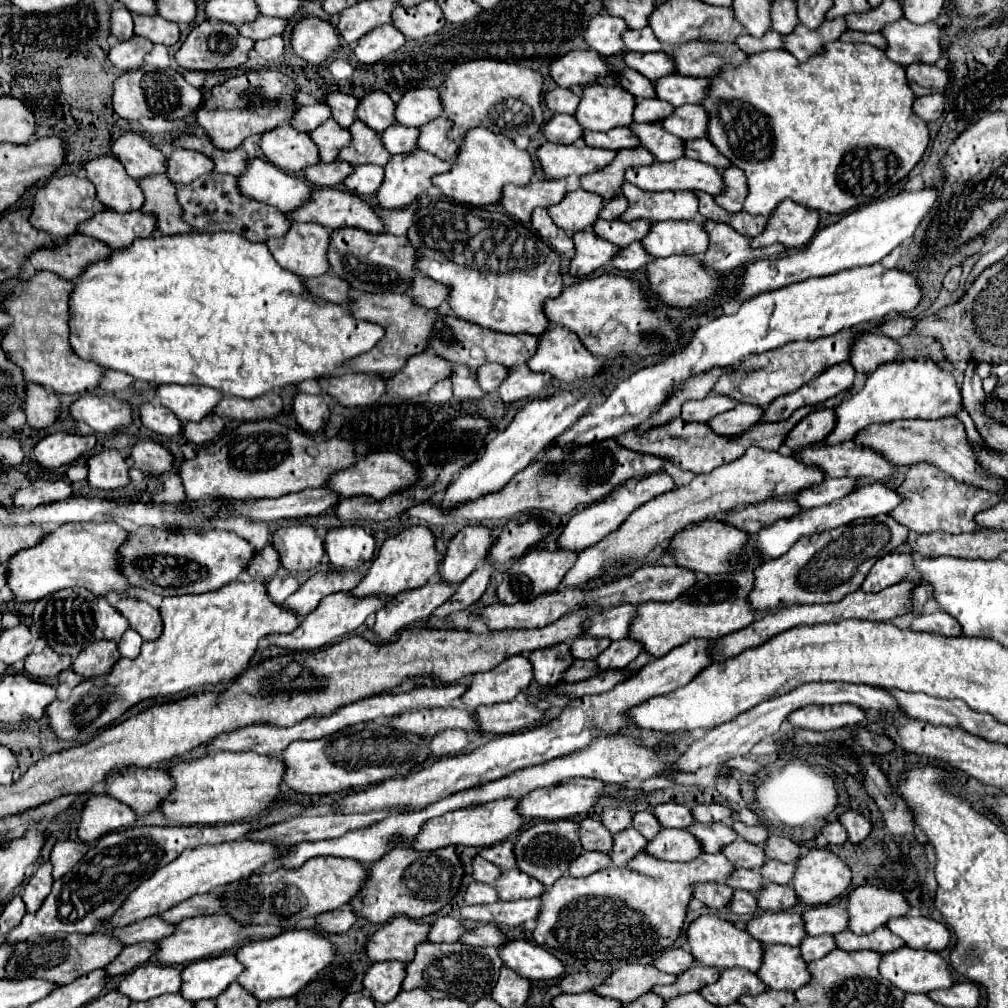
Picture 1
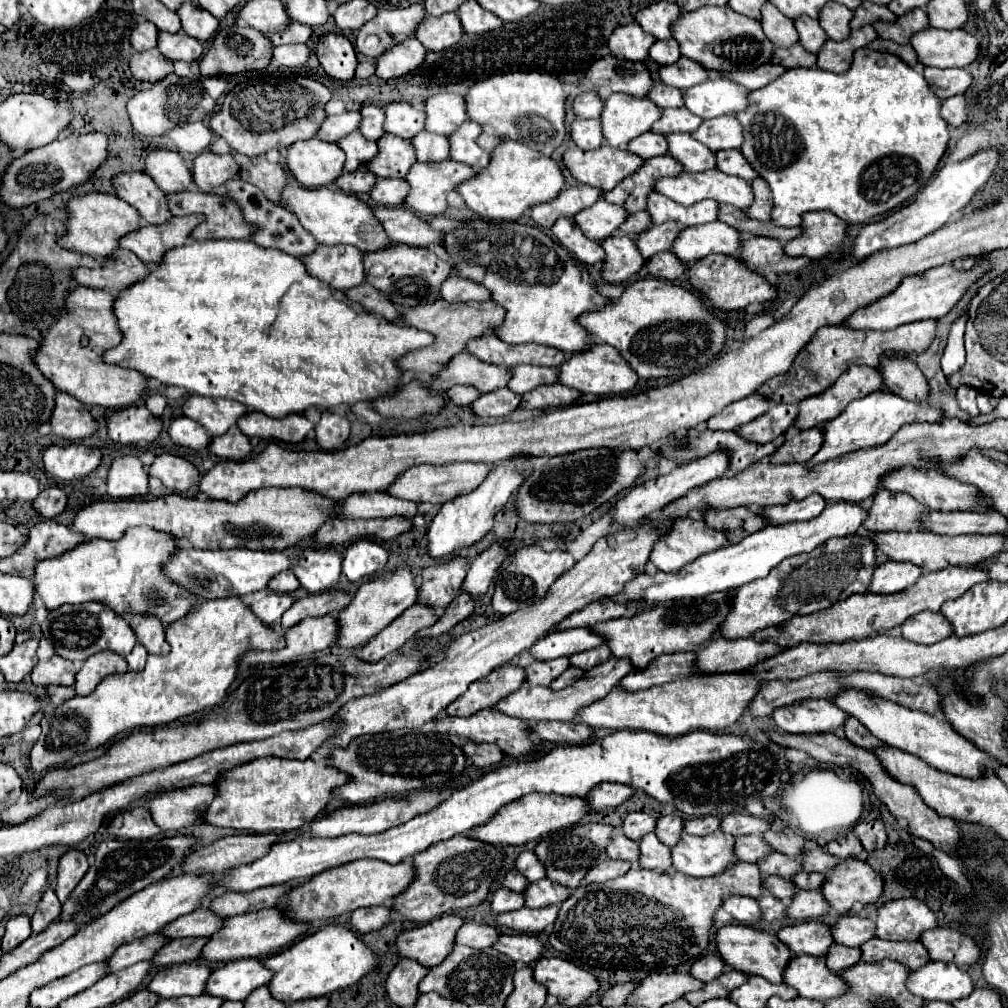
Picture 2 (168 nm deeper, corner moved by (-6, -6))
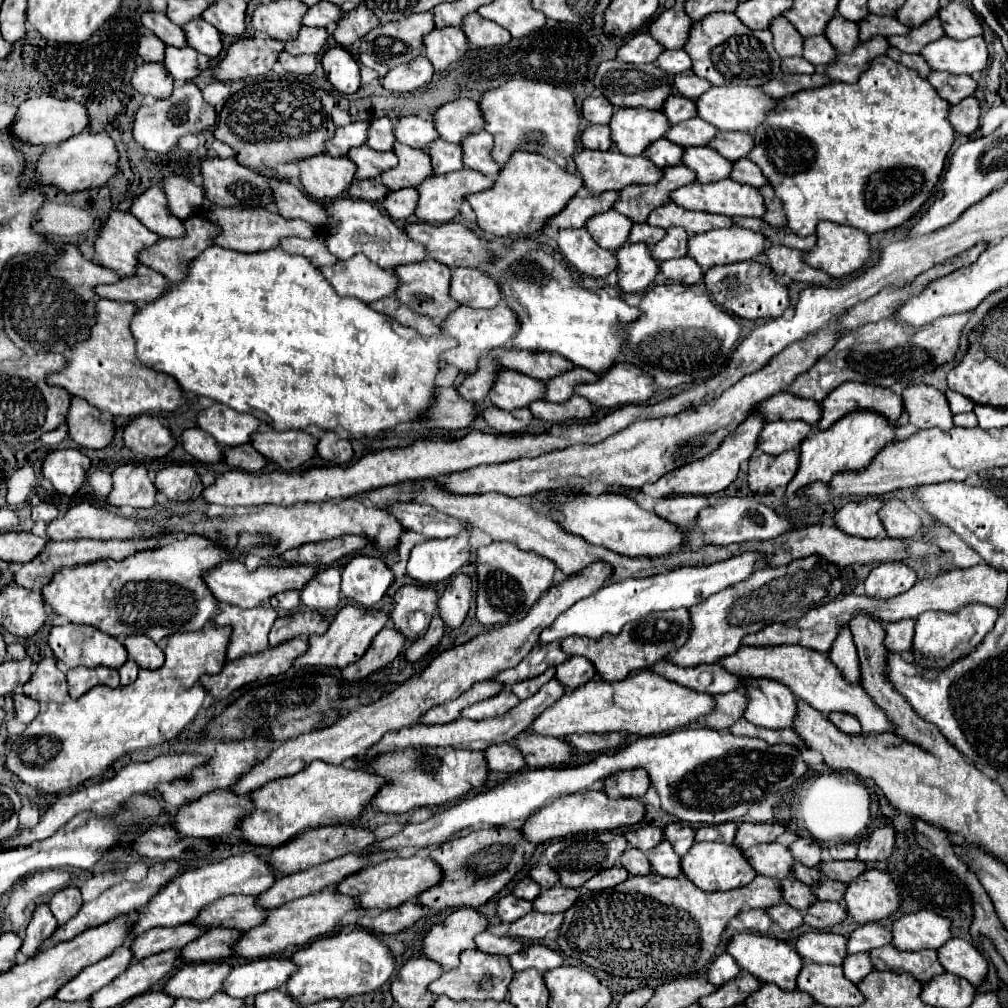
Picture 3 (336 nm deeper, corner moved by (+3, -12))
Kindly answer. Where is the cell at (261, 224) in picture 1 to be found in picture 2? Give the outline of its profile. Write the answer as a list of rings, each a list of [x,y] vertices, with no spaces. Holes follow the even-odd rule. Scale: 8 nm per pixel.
[[[235,178],[235,180],[229,180],[225,186],[221,186],[221,190],[215,190],[215,194],[221,198],[237,198],[237,202],[241,202],[241,210],[245,210],[245,218],[249,218],[249,222],[257,226],[257,234],[253,234],[251,238],[257,246],[279,248],[299,258],[311,254],[317,248],[317,240],[299,224],[299,220],[293,218],[293,214],[283,206],[273,206],[273,202],[269,202],[265,194],[261,194],[261,190],[257,190],[253,184]]]

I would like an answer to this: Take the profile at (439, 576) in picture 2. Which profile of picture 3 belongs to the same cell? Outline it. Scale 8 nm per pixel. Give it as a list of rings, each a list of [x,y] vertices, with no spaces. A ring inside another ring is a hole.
[[[402,586],[394,596],[394,608],[390,612],[390,620],[394,622],[394,628],[406,636],[408,642],[412,642],[416,636],[408,630],[408,614],[414,610],[424,612],[426,620],[432,618],[434,610],[438,608],[438,594],[430,588],[416,588],[416,586]]]

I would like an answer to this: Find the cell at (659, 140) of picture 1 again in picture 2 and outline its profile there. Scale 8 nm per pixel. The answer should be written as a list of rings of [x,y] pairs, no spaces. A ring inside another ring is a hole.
[[[665,134],[665,140],[669,146],[667,154],[681,162],[685,172],[703,172],[715,168],[713,152],[705,144],[693,140],[689,134]]]

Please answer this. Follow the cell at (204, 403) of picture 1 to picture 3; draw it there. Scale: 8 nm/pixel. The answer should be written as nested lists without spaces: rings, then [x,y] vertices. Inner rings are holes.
[[[216,404],[198,414],[198,428],[212,434],[220,446],[234,448],[250,444],[252,436],[262,428],[262,420],[256,416],[236,412],[224,404]]]

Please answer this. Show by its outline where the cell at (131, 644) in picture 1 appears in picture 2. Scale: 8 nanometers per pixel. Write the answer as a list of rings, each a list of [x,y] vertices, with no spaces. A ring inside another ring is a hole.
[[[135,644],[135,648],[125,656],[129,662],[129,670],[141,670],[147,660],[147,650],[141,644]]]

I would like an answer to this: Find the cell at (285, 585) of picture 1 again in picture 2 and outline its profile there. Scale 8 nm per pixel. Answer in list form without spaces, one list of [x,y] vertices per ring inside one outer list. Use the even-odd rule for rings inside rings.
[[[267,594],[263,600],[253,602],[251,610],[263,620],[263,624],[273,626],[277,620],[281,620],[283,612],[293,604],[293,596],[289,594]]]

